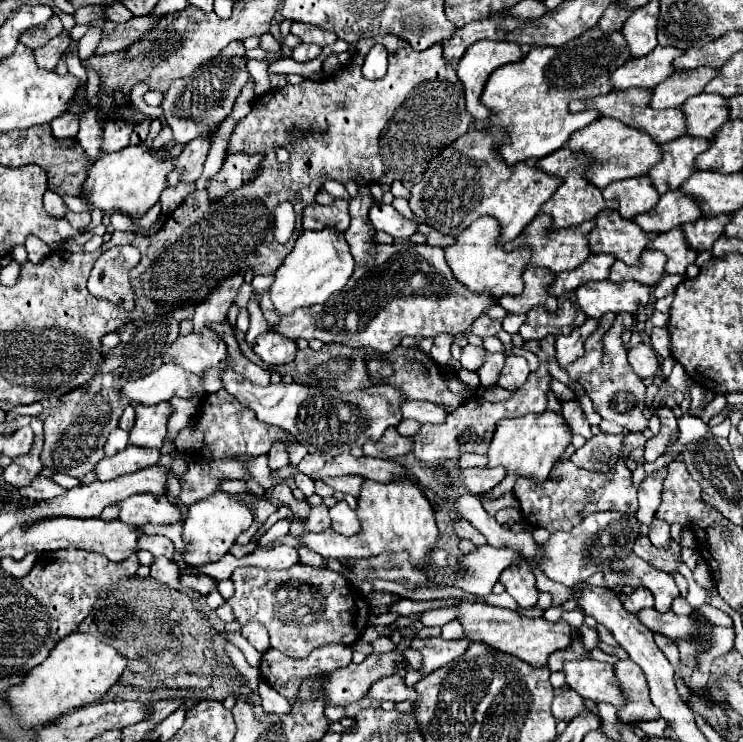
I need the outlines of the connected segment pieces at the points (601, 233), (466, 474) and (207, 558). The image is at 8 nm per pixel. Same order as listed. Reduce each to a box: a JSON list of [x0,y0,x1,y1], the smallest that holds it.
[[588,211,656,265],[460,467,506,495],[180,493,254,567]]

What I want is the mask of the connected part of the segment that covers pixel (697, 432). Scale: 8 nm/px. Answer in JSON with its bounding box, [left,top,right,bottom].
[666,413,710,463]

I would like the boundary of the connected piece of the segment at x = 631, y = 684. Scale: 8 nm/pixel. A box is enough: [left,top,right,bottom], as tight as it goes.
[614,661,660,723]

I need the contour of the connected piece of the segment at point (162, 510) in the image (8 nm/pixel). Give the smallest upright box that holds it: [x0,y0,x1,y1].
[118,495,180,525]

